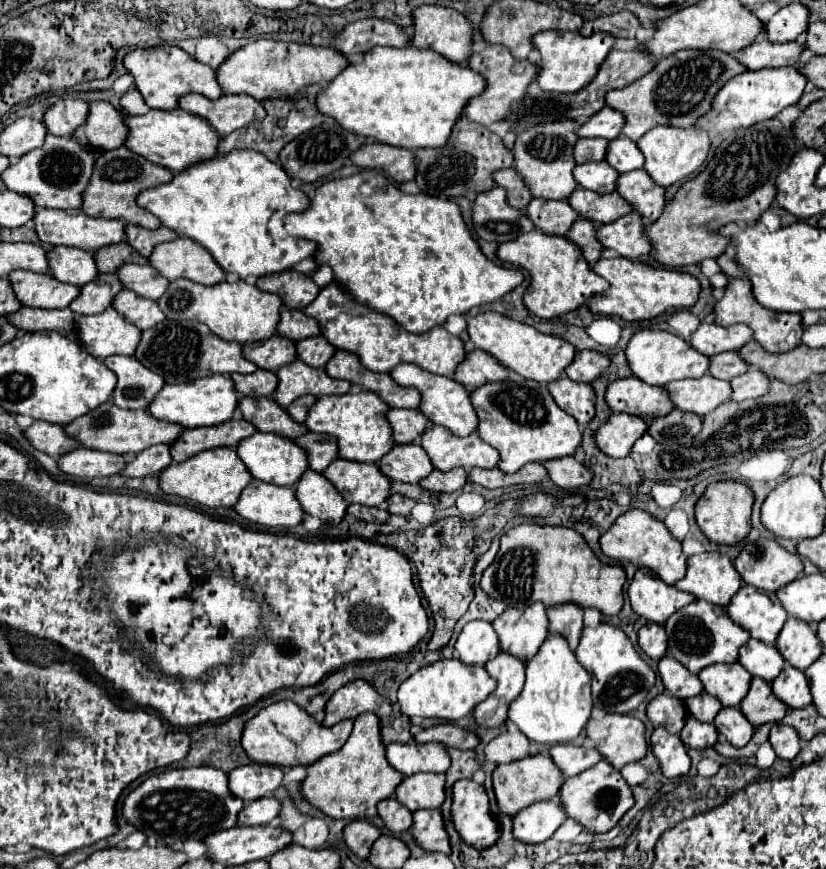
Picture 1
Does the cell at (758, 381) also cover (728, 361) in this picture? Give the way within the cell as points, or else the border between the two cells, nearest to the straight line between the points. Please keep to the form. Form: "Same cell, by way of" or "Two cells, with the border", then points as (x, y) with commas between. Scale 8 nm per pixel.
Two cells, with the border (730, 381), (732, 379), (735, 379), (737, 376), (742, 376), (745, 372), (748, 372), (750, 370), (750, 367)

